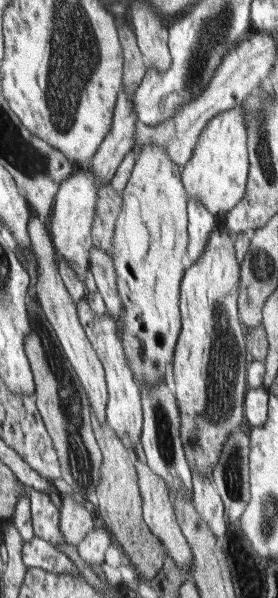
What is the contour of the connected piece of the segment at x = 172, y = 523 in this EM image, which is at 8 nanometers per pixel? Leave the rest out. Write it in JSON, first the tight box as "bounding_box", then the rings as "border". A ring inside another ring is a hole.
{"bounding_box":[133,457,193,572],"border":[[[133,457],[134,467],[138,474],[138,487],[140,488],[140,495],[142,496],[143,518],[145,524],[149,526],[149,531],[161,542],[166,554],[175,560],[175,564],[179,568],[187,568],[190,572],[191,562],[193,562],[193,553],[188,546],[187,540],[184,538],[176,514],[174,513],[174,504],[169,498],[167,491],[167,484],[160,477],[157,477],[148,467],[145,462],[145,457]]]}

